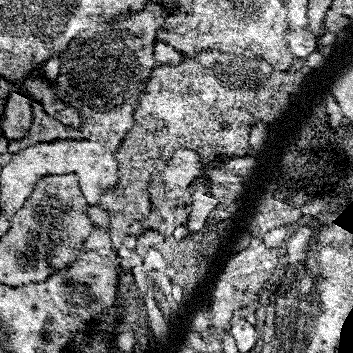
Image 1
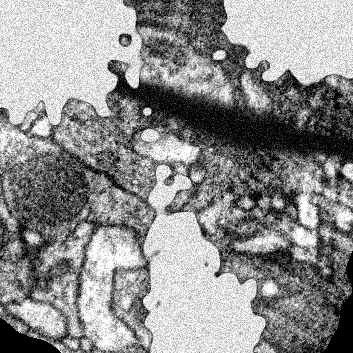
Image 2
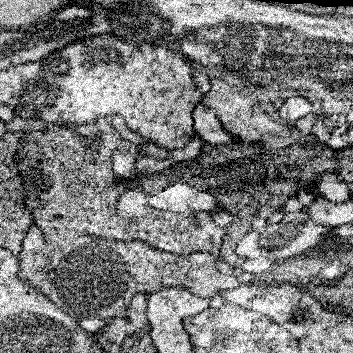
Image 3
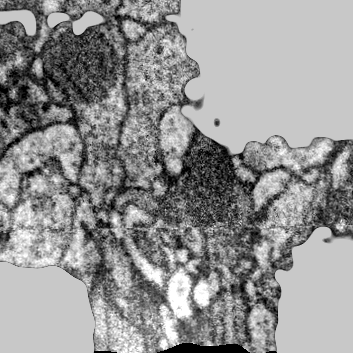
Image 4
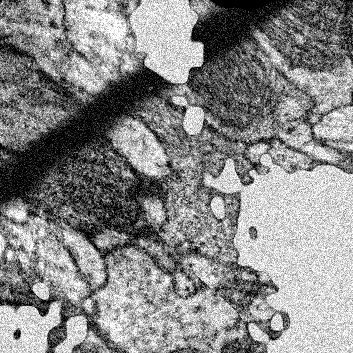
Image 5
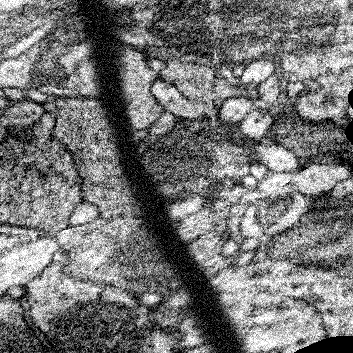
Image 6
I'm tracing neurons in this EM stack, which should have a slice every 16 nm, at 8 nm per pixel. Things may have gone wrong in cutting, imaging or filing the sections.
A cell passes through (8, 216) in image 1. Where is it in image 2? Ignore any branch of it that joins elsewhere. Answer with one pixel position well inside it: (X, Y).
(108, 250)

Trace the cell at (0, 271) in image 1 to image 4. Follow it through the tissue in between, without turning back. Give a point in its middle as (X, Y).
(41, 224)

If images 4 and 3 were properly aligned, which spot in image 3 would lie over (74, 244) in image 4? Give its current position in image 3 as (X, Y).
(268, 310)

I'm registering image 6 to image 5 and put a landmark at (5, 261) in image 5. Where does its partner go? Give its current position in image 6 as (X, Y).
(244, 62)

